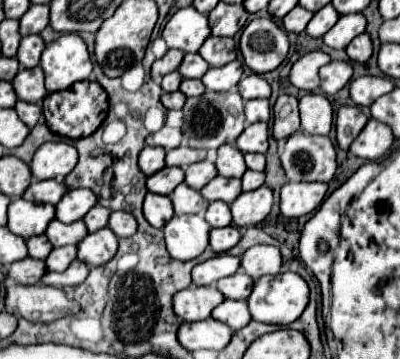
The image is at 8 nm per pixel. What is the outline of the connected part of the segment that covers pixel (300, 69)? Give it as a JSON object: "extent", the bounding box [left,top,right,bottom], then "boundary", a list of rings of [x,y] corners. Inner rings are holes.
{"extent":[289,50,331,92],"boundary":[[[321,50],[305,54],[291,68],[291,74],[289,74],[291,84],[295,88],[307,90],[307,92],[319,90],[319,68],[325,66],[325,64],[329,64],[329,62],[331,62],[331,56],[325,54],[325,52],[321,52]]]}

